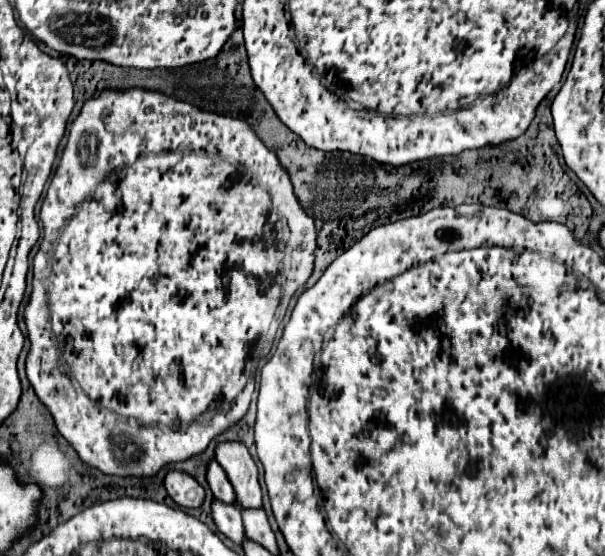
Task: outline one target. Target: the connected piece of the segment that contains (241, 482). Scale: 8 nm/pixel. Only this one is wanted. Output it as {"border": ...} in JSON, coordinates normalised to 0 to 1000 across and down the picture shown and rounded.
{"border":[[[364,797],[357,804],[357,829],[370,840],[390,883],[390,901],[403,915],[430,915],[433,887],[426,872],[426,844],[410,808],[400,797]]]}

